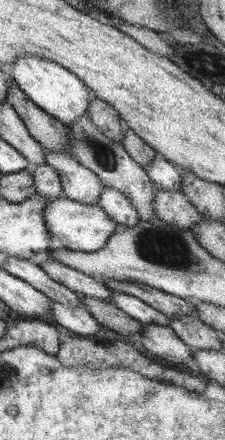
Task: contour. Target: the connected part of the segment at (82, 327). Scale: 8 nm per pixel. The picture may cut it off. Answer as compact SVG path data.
M51 302L52 318L71 333L80 336L97 337L101 324L85 307L65 306L59 302Z

